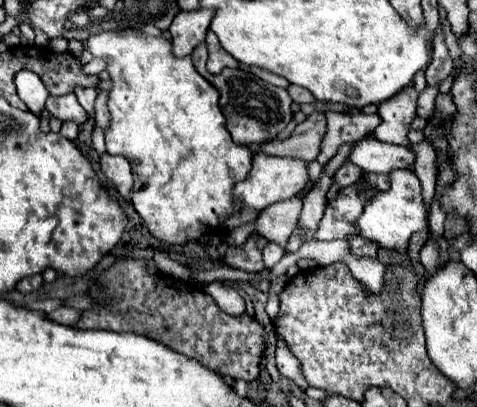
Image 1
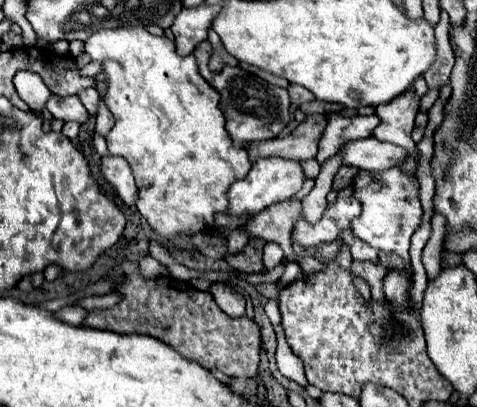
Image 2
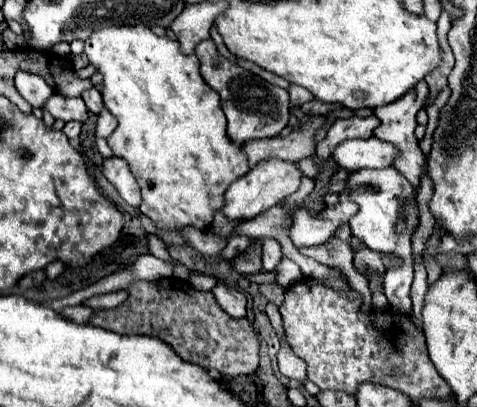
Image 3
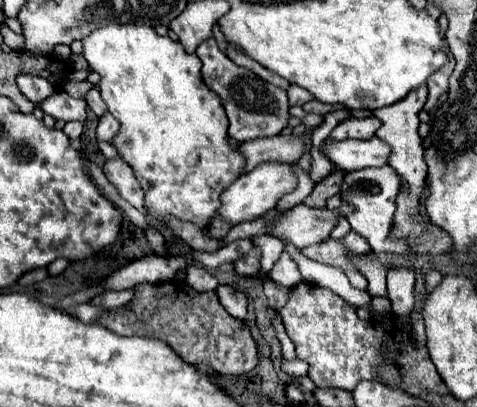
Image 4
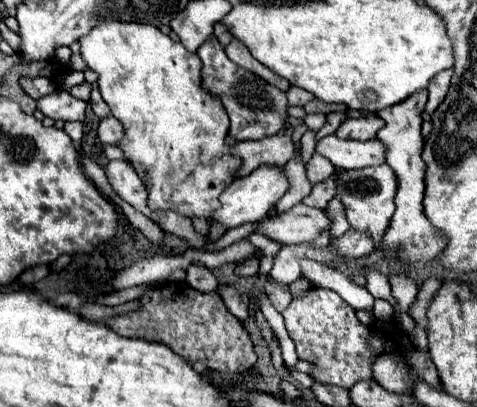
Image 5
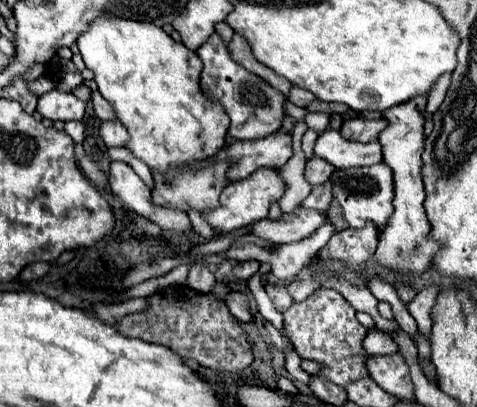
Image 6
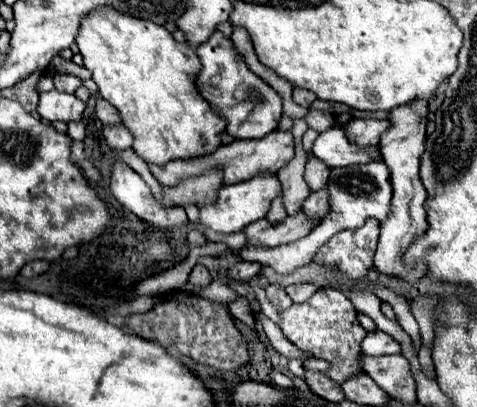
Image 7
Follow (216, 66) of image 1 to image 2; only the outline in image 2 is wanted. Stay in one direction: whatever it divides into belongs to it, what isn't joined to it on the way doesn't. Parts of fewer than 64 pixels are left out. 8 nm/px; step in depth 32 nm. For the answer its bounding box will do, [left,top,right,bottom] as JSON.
[208,28,238,70]

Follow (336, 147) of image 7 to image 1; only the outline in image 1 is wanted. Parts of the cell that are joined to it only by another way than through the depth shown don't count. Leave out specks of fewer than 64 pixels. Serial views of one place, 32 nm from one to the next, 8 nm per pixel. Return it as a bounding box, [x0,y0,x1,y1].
[346,138,414,174]

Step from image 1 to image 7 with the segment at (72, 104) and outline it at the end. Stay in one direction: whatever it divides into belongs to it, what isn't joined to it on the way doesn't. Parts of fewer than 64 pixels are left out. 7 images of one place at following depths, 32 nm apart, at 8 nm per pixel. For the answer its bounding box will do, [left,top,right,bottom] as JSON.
[38,90,84,122]

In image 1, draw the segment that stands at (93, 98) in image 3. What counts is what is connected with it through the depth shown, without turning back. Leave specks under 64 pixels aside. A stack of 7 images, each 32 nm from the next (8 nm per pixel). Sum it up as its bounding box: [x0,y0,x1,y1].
[76,88,98,116]

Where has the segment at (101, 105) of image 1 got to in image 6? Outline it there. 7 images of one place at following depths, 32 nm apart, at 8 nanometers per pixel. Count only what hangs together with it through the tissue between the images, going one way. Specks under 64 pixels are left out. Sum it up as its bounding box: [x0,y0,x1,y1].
[100,122,130,148]

